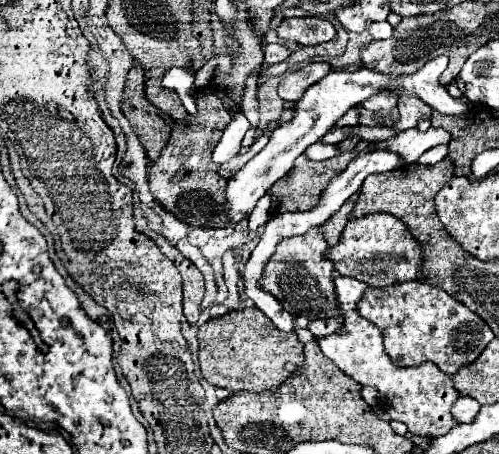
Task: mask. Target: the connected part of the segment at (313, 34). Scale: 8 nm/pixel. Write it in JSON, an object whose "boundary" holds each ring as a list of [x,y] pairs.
{"boundary":[[[306,16],[306,18],[290,18],[282,20],[276,28],[276,34],[282,40],[294,40],[302,46],[316,46],[328,42],[336,36],[336,28],[326,18]]]}

